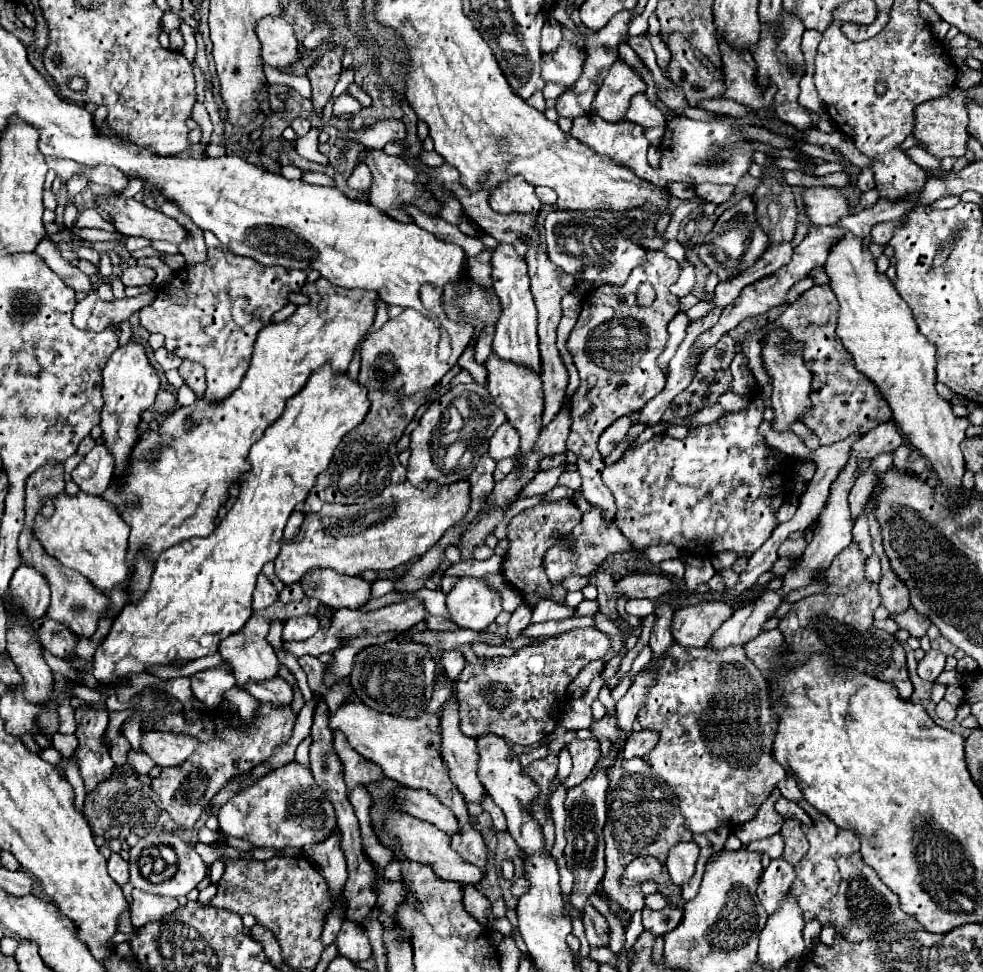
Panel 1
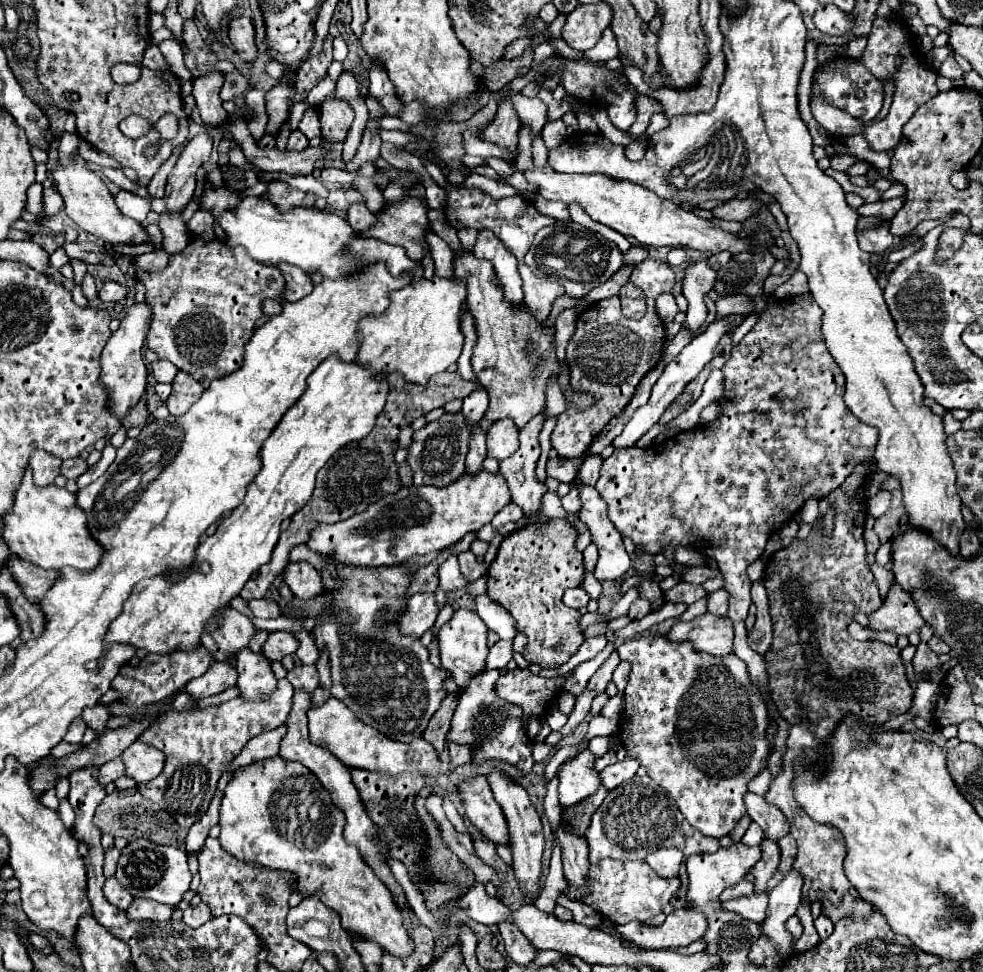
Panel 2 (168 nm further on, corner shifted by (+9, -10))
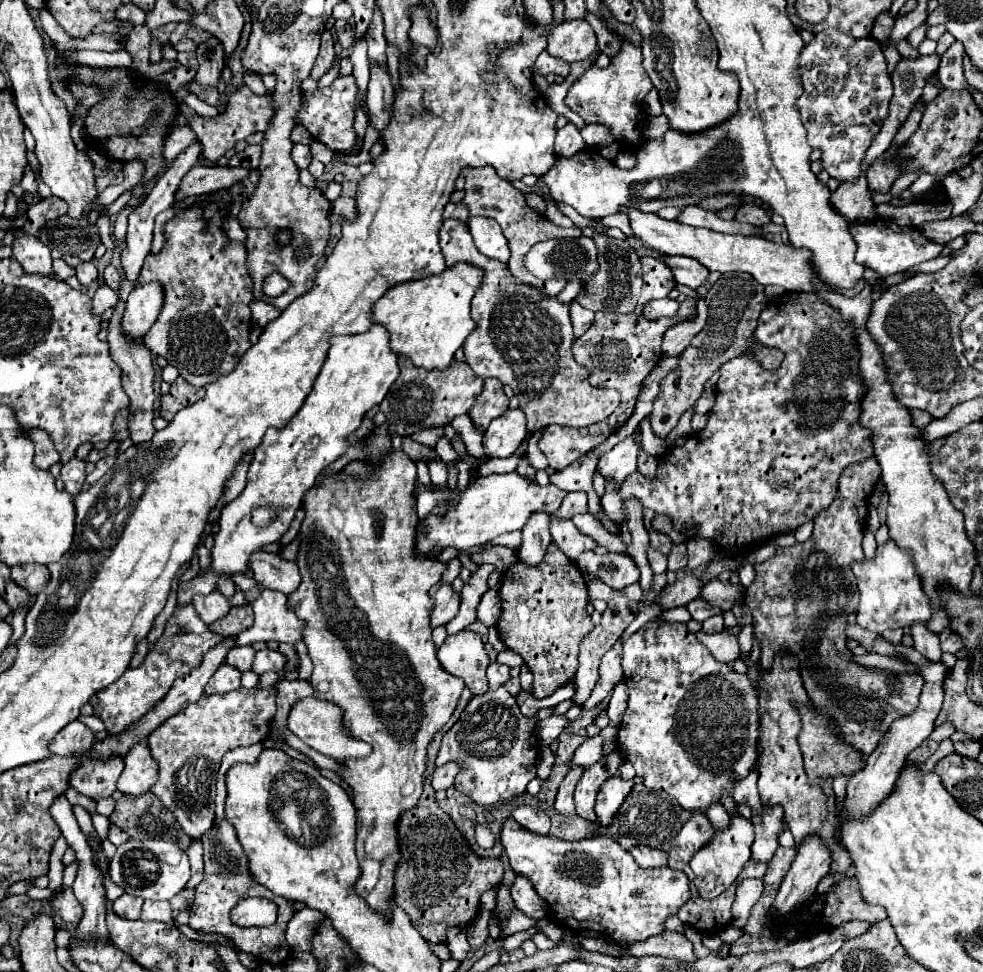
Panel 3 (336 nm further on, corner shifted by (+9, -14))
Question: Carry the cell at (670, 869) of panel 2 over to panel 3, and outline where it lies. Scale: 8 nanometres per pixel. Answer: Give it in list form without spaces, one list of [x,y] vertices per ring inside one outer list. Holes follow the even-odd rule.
[[[635,845],[629,849],[629,853],[635,857],[639,867],[665,867],[667,865],[667,853],[659,851],[659,849],[651,849],[647,845]]]

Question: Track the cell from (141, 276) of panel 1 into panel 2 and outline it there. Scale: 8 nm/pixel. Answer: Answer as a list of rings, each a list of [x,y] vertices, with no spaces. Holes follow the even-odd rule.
[[[105,281],[99,289],[99,299],[101,301],[111,301],[111,303],[117,303],[117,301],[123,301],[127,297],[127,289],[115,281]]]

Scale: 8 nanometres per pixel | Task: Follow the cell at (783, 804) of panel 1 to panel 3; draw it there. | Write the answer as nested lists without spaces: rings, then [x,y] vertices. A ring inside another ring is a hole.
[[[753,767],[753,769],[749,771],[749,775],[747,775],[745,779],[739,779],[739,783],[735,783],[735,789],[731,791],[735,803],[745,803],[745,805],[749,805],[753,811],[761,809],[759,793],[755,791],[755,779],[759,779],[759,773],[757,773],[757,769]]]

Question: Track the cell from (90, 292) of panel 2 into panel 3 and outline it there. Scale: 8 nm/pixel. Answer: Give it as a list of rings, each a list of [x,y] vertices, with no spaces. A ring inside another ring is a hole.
[[[87,261],[87,263],[79,263],[77,267],[75,267],[75,271],[77,271],[77,279],[81,281],[81,285],[83,287],[87,287],[89,283],[93,283],[95,279],[97,279],[97,267],[93,265],[93,261]]]

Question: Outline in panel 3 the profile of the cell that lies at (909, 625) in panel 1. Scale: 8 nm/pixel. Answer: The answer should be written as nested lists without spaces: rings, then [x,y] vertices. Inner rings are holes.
[[[891,539],[885,545],[877,547],[873,559],[863,559],[851,563],[857,587],[861,593],[857,609],[857,625],[869,631],[885,631],[897,627],[909,627],[915,621],[929,621],[931,603],[921,587],[921,577],[911,563],[911,551],[903,551]]]

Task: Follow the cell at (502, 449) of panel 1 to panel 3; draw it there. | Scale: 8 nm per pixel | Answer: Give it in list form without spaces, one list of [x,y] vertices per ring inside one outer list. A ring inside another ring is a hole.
[[[507,409],[501,417],[493,419],[487,433],[483,435],[485,455],[509,457],[517,451],[527,435],[527,419],[521,409]]]

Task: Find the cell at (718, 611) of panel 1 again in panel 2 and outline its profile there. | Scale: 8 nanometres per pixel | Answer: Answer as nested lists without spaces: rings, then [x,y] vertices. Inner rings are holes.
[[[703,613],[691,621],[675,623],[665,637],[673,643],[691,643],[695,651],[709,655],[727,655],[733,647],[733,627],[729,617]]]

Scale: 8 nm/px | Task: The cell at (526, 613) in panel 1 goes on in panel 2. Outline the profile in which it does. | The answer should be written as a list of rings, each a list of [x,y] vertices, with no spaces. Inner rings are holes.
[[[499,639],[487,655],[487,669],[505,669],[507,663],[513,659],[513,649],[509,639]]]

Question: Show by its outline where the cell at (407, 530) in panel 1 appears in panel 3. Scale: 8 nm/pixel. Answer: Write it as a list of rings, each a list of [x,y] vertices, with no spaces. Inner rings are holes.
[[[501,473],[501,475],[489,475],[479,477],[475,483],[471,483],[459,499],[459,505],[449,505],[445,517],[427,517],[427,535],[421,531],[417,533],[417,553],[429,553],[431,549],[459,549],[467,551],[477,545],[489,543],[493,537],[509,533],[509,531],[521,531],[527,523],[527,519],[535,511],[553,513],[561,507],[561,501],[565,499],[565,491],[557,489],[555,485],[539,487],[535,481],[521,477],[519,473]]]

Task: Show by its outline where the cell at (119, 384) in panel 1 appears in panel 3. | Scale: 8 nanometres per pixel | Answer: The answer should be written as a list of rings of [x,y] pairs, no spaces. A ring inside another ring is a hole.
[[[137,283],[131,291],[123,315],[123,331],[139,339],[155,323],[163,307],[163,285],[161,283]]]

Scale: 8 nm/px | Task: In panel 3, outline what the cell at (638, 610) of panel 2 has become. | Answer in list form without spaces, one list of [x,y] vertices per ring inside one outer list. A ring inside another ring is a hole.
[[[685,575],[683,579],[677,579],[675,583],[667,585],[667,589],[661,595],[661,605],[665,609],[687,605],[689,601],[699,597],[701,589],[703,589],[701,579],[697,579],[695,575]]]

